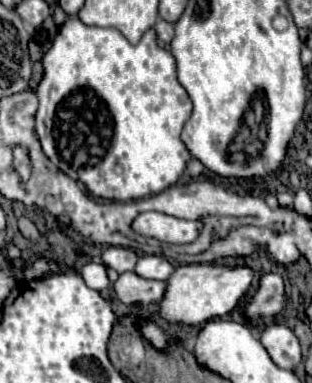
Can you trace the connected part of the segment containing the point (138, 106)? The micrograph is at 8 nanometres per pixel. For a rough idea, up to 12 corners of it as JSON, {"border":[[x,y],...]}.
{"border":[[65,20],[35,132],[107,200],[193,158],[191,100],[151,28]]}

